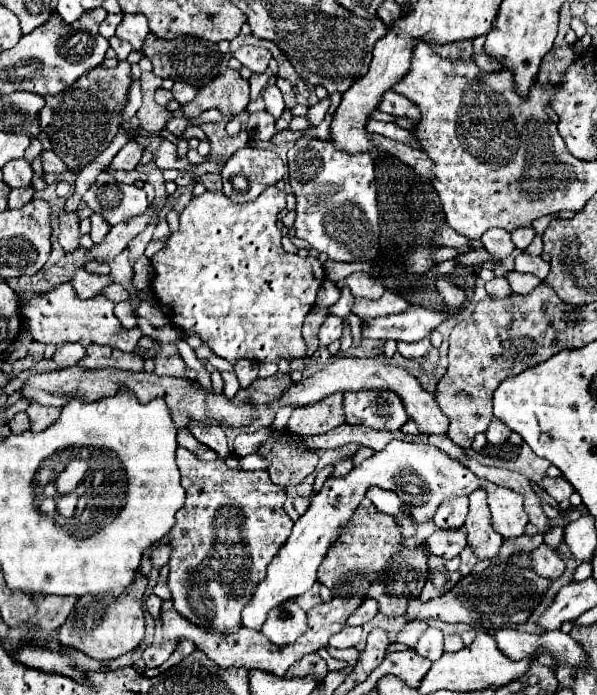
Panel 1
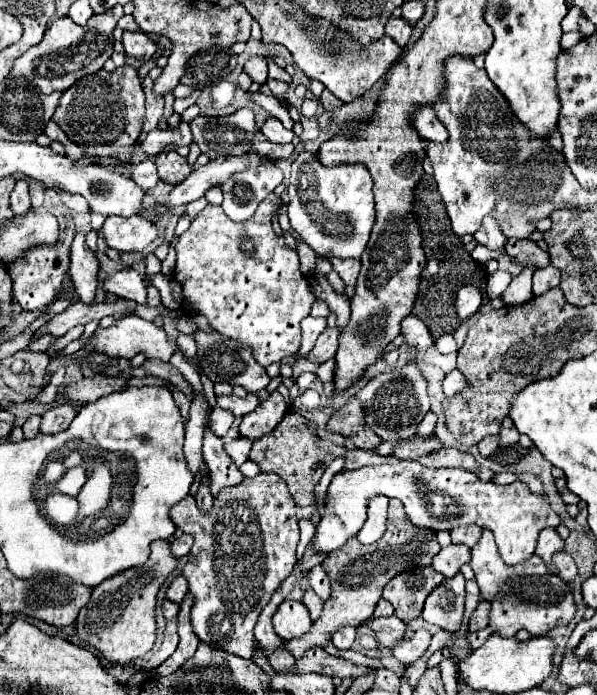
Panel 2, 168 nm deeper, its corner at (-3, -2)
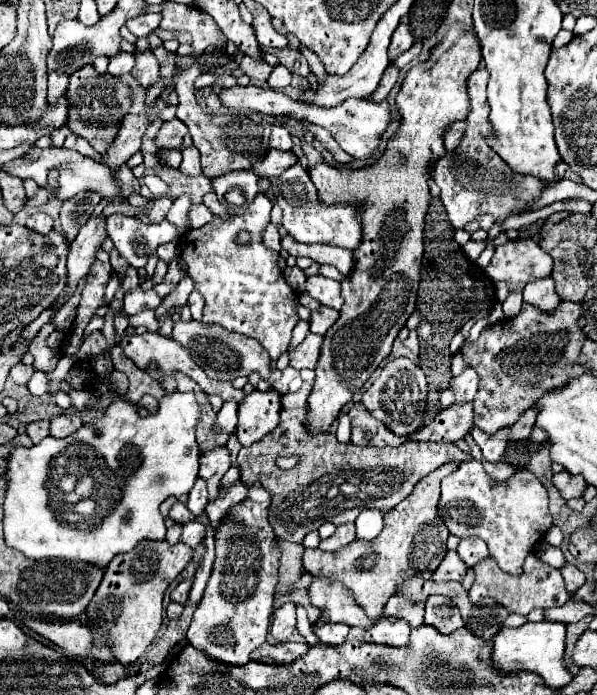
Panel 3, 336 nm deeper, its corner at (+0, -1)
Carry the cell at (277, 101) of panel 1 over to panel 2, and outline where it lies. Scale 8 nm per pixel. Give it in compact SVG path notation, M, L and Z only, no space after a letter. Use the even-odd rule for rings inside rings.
M267 78L267 86L269 86L269 90L273 92L273 96L283 102L283 98L285 98L285 94L287 94L287 90L289 90L289 84L287 84L287 82L281 82L281 80Z

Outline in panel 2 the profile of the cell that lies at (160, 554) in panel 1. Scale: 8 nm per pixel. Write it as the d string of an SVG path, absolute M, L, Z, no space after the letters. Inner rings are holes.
M183 534L181 538L173 540L173 548L171 548L171 552L175 552L175 556L181 558L181 556L187 556L187 554L189 554L191 546L193 546L193 536L191 536L191 534Z

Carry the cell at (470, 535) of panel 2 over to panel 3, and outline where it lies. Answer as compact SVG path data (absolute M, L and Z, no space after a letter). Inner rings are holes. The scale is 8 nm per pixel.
M466 537L466 539L460 539L458 555L468 567L474 567L480 559L488 557L488 547L478 537Z

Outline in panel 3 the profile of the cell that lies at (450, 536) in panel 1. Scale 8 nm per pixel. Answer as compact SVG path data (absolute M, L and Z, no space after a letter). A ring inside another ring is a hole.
M450 549L446 553L446 557L442 559L440 567L432 573L432 579L434 581L462 581L466 571L468 571L468 567L464 567L458 553L454 549Z

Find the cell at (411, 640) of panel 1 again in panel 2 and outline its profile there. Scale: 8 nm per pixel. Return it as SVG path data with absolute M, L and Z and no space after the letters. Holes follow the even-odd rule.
M389 616L389 618L371 618L367 622L363 622L361 626L367 626L375 632L375 638L383 644L383 646L391 646L391 642L395 642L395 638L403 638L407 626L397 618L397 616Z

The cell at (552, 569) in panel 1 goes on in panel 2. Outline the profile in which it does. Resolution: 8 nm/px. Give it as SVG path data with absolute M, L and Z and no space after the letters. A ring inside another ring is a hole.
M567 552L555 554L553 562L555 562L555 566L557 566L557 570L559 570L559 574L561 574L563 580L573 580L577 576L577 566L575 566L573 558Z

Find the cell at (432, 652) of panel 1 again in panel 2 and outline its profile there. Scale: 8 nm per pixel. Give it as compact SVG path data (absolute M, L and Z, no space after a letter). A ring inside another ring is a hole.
M417 630L411 636L403 636L401 640L397 640L391 646L391 652L401 664L407 662L409 666L425 654L425 650L429 648L429 642L431 642L431 634L427 630Z

